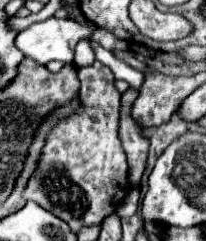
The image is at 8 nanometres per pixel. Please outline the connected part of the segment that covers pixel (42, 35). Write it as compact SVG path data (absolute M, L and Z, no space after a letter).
M48 18L36 22L16 36L16 46L22 54L38 64L48 64L50 60L72 62L74 46L82 38L92 36L92 26L76 24L68 18Z

